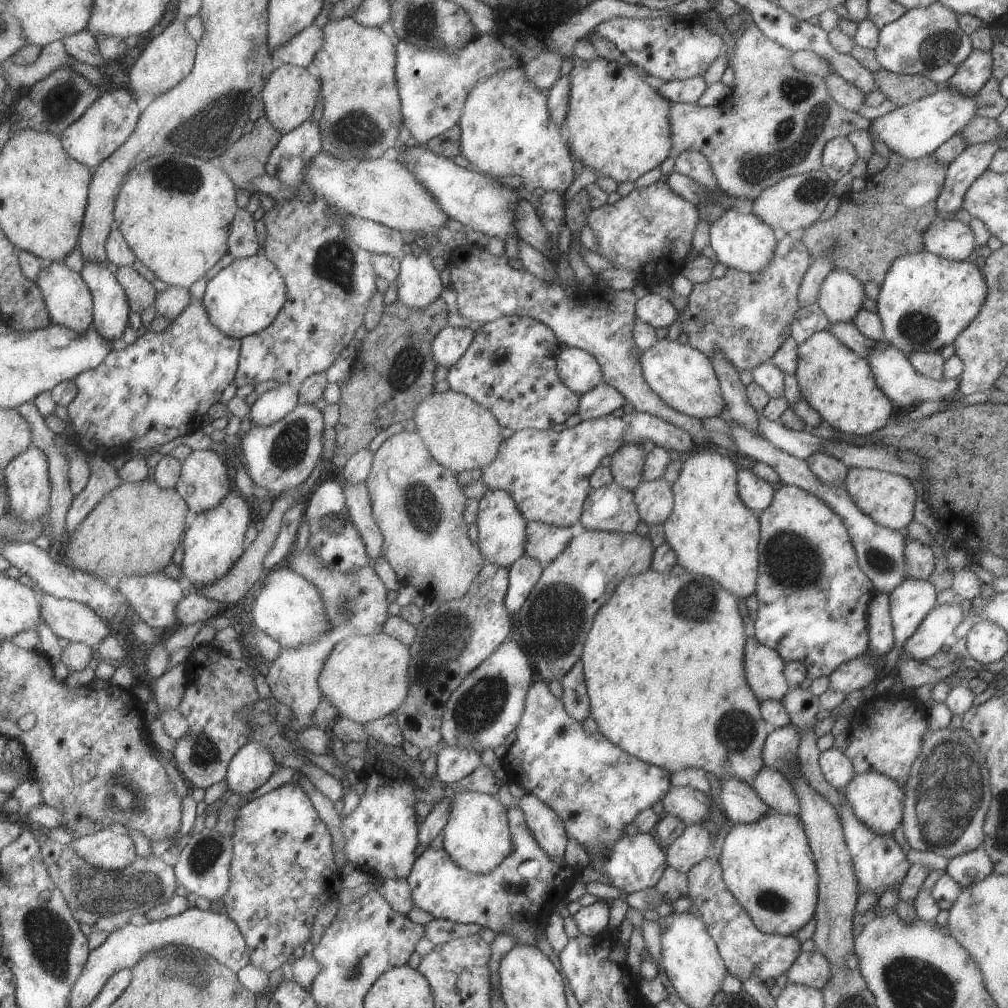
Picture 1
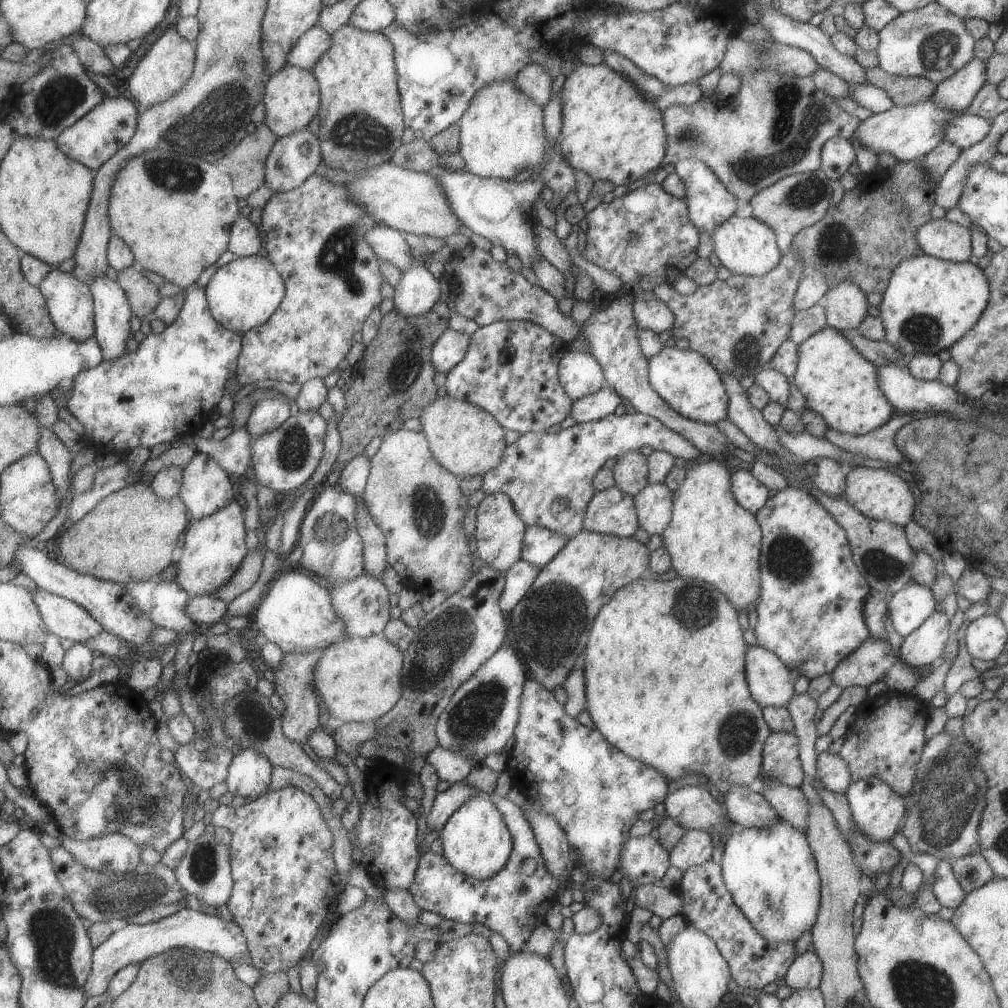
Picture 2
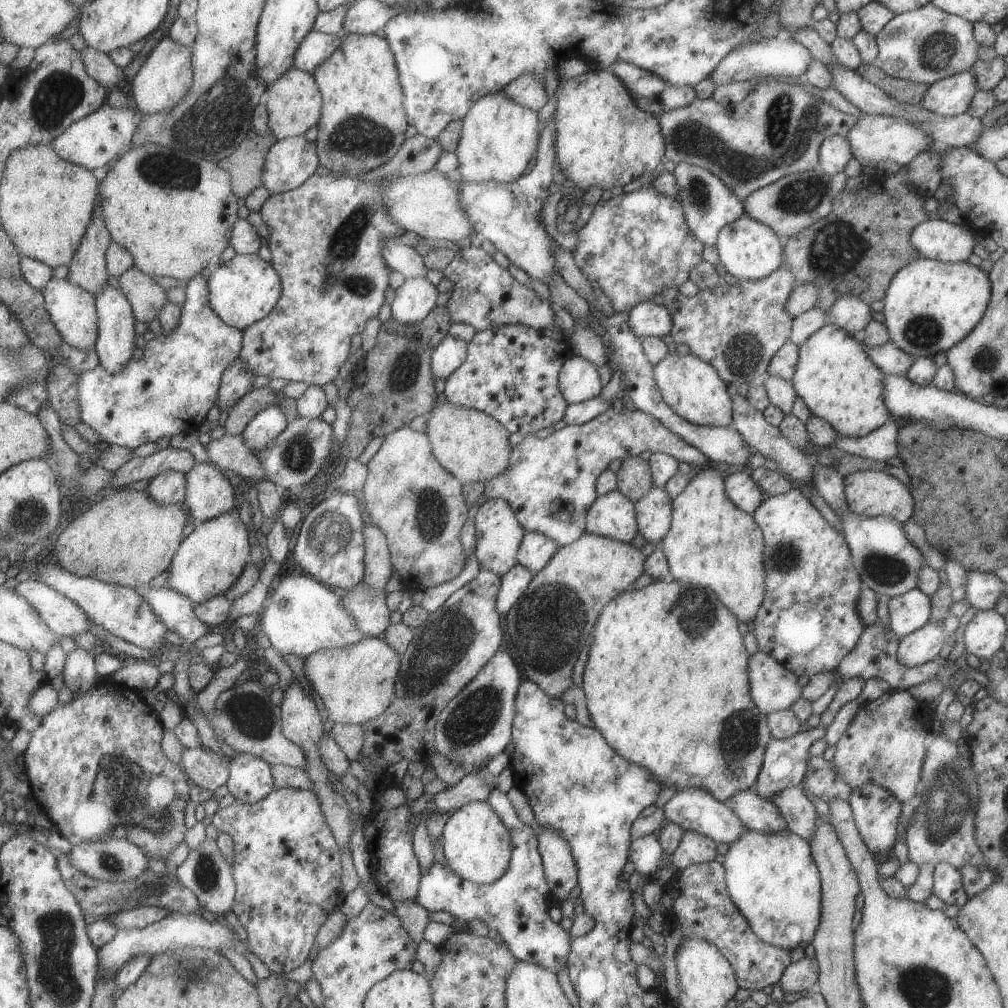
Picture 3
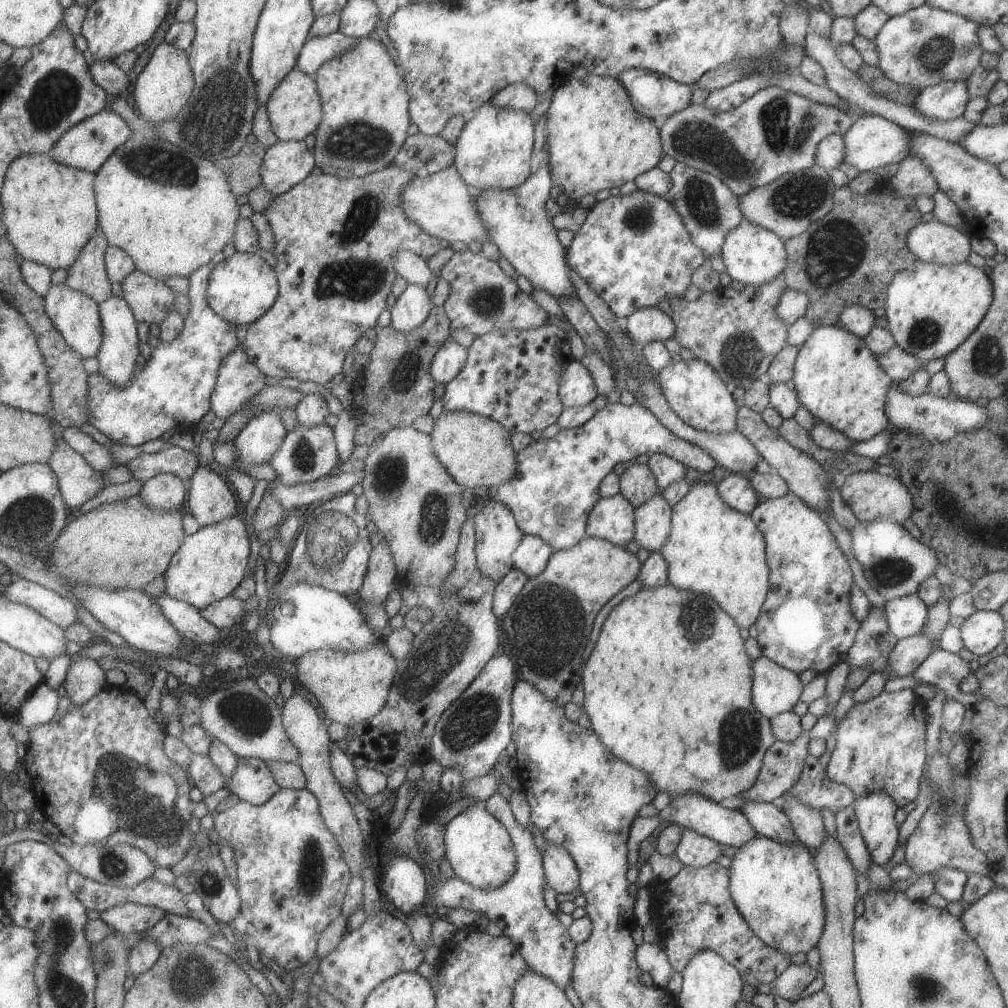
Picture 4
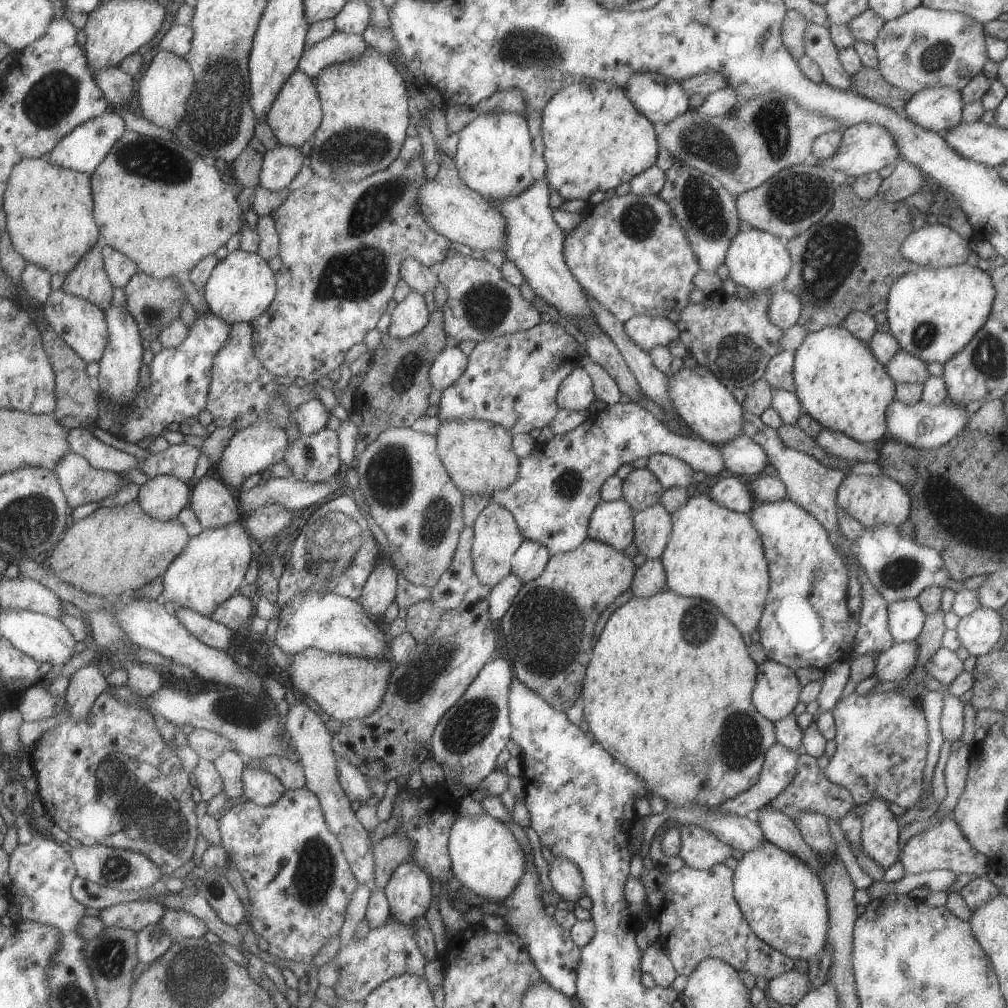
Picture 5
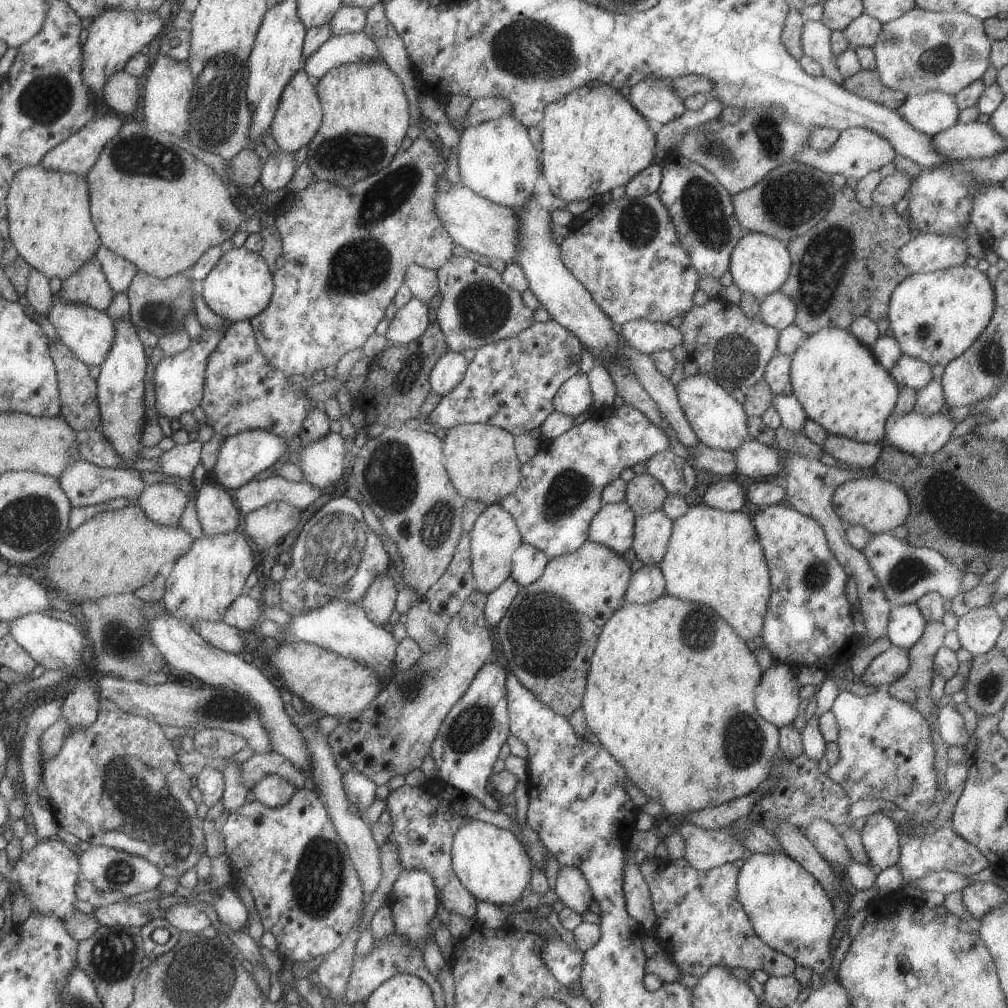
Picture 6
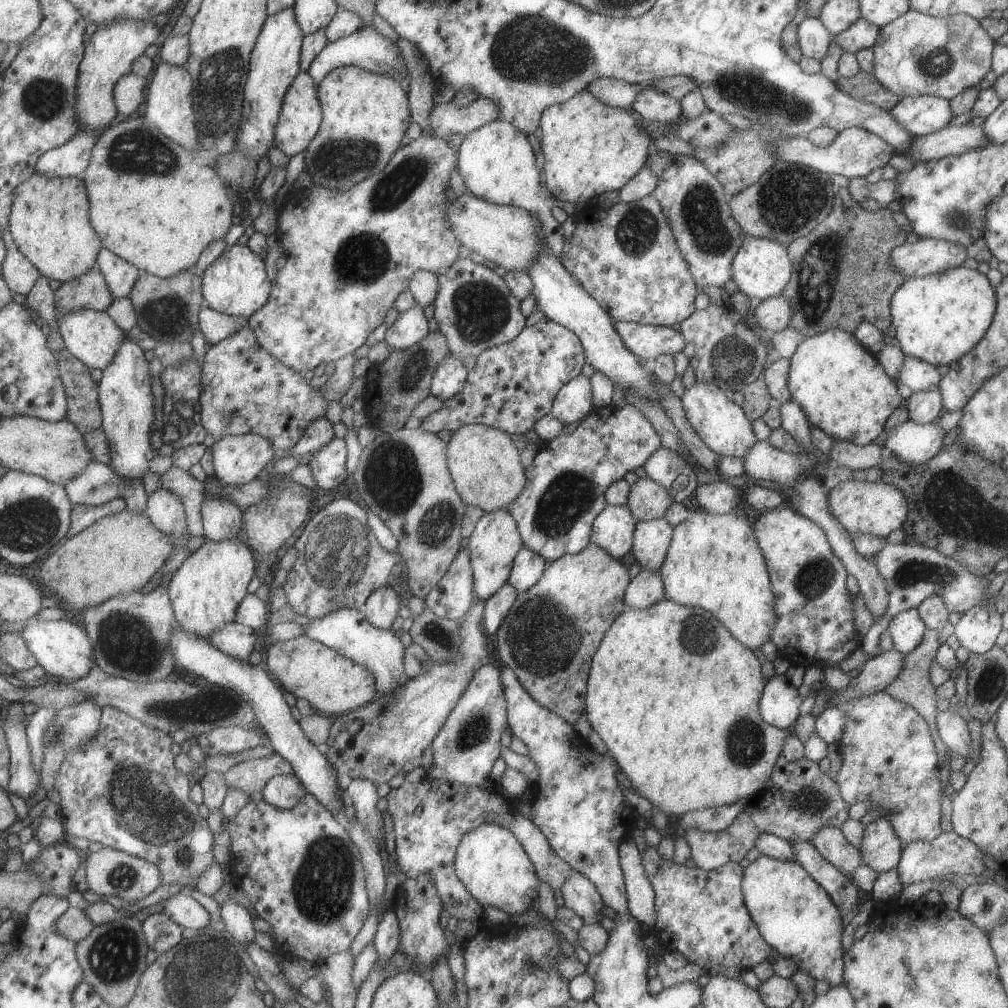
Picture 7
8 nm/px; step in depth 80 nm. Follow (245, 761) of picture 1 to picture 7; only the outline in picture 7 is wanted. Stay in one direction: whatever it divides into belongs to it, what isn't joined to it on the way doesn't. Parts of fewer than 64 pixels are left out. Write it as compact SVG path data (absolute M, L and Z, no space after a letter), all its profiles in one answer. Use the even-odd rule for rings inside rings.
M295 773L275 775L261 792L263 801L278 809L293 808L307 794Z

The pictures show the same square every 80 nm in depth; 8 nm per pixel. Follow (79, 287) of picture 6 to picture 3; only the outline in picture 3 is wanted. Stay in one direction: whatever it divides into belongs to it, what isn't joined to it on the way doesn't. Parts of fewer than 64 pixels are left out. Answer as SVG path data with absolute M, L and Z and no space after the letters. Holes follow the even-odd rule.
M98 193L92 218L89 218L88 229L85 230L85 238L81 249L77 250L69 266L70 272L67 279L72 284L81 286L89 294L94 296L99 294L107 285L107 278L109 278L105 254L111 242Z

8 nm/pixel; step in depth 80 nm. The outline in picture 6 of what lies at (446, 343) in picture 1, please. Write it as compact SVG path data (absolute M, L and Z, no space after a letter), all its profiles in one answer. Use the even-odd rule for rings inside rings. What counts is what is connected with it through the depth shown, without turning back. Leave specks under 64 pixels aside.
M447 350L437 359L428 376L431 392L442 397L453 390L453 387L457 386L457 383L461 382L464 377L467 365L461 353Z

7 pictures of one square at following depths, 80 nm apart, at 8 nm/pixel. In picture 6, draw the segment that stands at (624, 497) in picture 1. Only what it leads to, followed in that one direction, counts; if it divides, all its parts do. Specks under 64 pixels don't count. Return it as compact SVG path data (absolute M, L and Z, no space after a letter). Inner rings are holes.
M625 502L602 504L588 526L588 540L622 555L632 545L634 517Z

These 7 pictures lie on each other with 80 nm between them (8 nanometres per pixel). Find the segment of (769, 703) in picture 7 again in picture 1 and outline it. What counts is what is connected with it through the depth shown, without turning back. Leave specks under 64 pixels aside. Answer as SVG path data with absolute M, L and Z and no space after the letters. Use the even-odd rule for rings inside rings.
M746 637L744 646L745 680L759 702L780 701L789 690L785 675L784 660L768 646Z

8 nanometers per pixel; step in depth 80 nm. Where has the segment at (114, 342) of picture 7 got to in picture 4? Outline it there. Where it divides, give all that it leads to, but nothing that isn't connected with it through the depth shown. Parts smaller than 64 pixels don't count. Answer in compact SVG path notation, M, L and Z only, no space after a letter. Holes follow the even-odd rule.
M66 283L53 284L45 300L49 316L69 346L72 346L83 358L95 357L103 340L103 323L100 321L97 303L84 292L69 288Z

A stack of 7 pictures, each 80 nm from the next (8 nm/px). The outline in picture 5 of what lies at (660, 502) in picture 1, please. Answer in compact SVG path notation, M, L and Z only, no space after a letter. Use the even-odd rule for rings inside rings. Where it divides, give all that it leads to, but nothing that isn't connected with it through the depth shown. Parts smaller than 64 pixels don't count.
M657 503L634 513L633 544L646 559L659 559L672 529L671 515Z

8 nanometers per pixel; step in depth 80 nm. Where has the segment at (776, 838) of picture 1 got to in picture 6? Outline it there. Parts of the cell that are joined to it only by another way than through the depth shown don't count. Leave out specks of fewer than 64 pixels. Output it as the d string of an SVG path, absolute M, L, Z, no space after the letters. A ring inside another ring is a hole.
M753 853L744 864L738 868L738 875L736 880L736 893L739 904L741 904L742 909L745 911L745 914L748 916L749 922L751 923L752 929L755 934L765 943L768 944L773 950L784 954L786 957L792 958L795 964L799 966L805 966L809 968L813 974L818 974L820 977L829 970L831 966L832 954L829 953L829 948L831 948L831 936L835 932L835 925L838 922L836 917L836 912L832 906L831 897L826 892L826 890L809 874L806 870L803 870L803 867L800 864L797 864L795 860L789 858L785 853L777 854L761 854Z

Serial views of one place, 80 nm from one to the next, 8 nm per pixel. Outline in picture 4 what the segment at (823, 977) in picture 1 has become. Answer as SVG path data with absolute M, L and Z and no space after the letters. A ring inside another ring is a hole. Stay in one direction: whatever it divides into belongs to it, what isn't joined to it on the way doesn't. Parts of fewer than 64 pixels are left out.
M807 962L801 966L790 963L771 983L773 986L772 993L793 1004L793 1000L799 998L799 994L812 982L817 972L817 968L811 968Z

